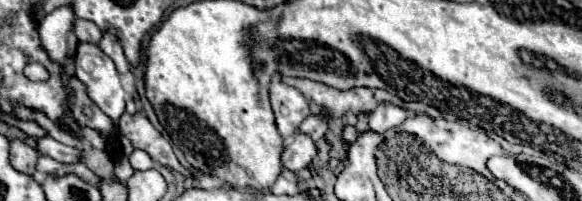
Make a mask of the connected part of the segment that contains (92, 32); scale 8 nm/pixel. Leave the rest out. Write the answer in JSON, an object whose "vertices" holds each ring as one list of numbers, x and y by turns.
{"vertices":[[75,18,75,36,81,40,81,42,99,42,99,36,101,36,101,30,97,28,95,22,91,20,83,20,83,18]]}

